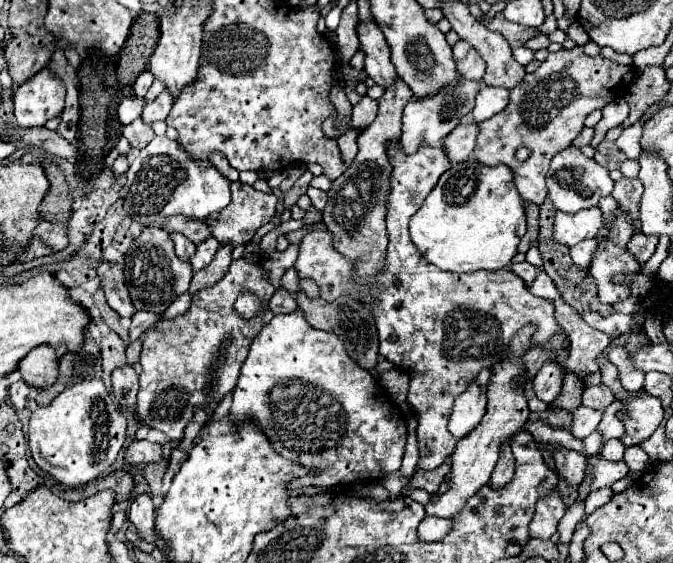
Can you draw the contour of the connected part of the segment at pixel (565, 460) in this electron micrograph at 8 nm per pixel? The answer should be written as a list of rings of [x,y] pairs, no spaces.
[[[557,451],[553,457],[555,457],[557,473],[571,487],[577,487],[585,477],[585,457],[577,451]]]

